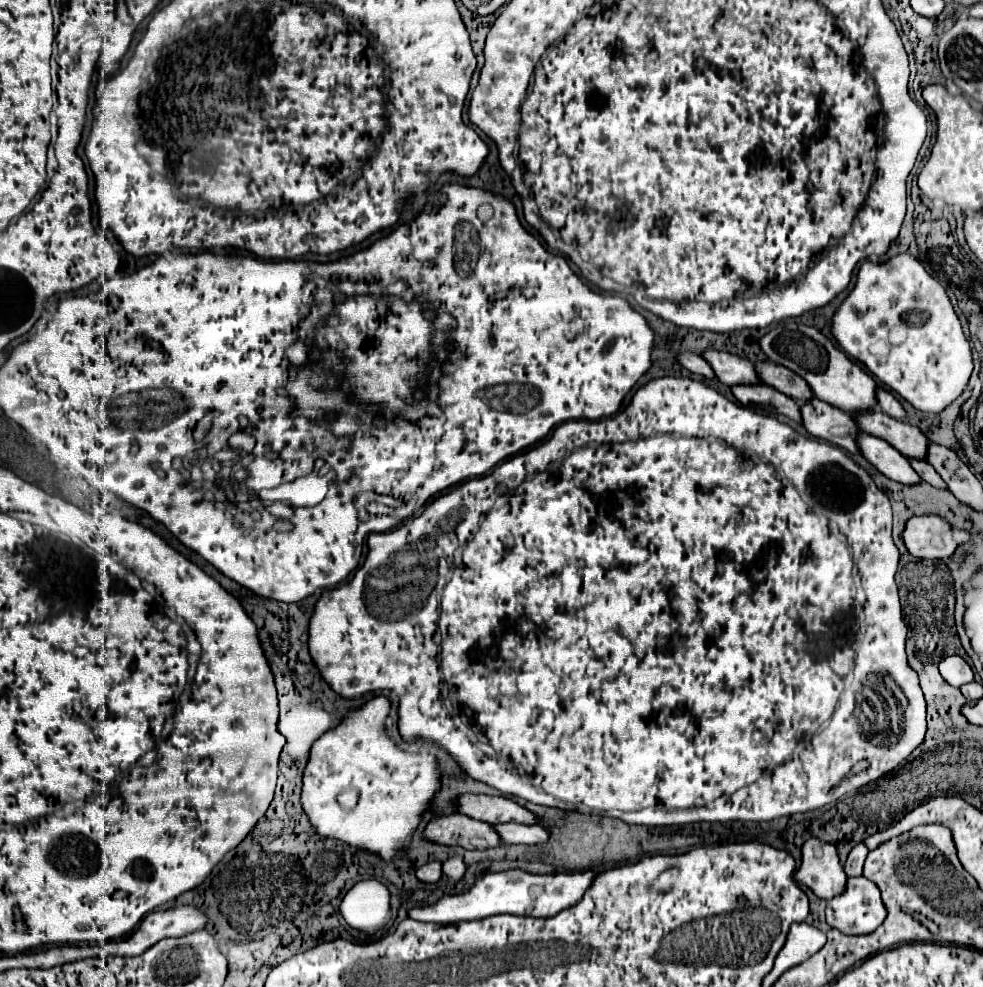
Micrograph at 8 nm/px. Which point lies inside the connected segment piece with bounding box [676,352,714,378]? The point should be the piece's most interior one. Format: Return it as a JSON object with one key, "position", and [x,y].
{"position":[693,362]}

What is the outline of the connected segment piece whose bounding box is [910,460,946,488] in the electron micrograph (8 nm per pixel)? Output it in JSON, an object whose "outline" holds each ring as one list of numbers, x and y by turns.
{"outline":[[910,460,910,464,912,464,912,468,916,470,916,474,918,474,924,482,928,482,928,484,932,484,932,486,936,486,936,488,946,488,944,480,938,476,938,472,936,472,926,460]]}

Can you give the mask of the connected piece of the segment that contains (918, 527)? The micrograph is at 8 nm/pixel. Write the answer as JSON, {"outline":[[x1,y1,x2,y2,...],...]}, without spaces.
{"outline":[[914,516,902,532,906,550,916,558,946,560,954,554,956,542,952,528,940,516]]}

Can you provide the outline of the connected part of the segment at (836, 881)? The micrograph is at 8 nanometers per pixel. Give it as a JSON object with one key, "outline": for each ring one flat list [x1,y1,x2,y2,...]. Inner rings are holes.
{"outline":[[808,838,802,844,802,864,796,872,800,884,810,888,816,896,830,900,844,892,846,878,834,844,818,838]]}

